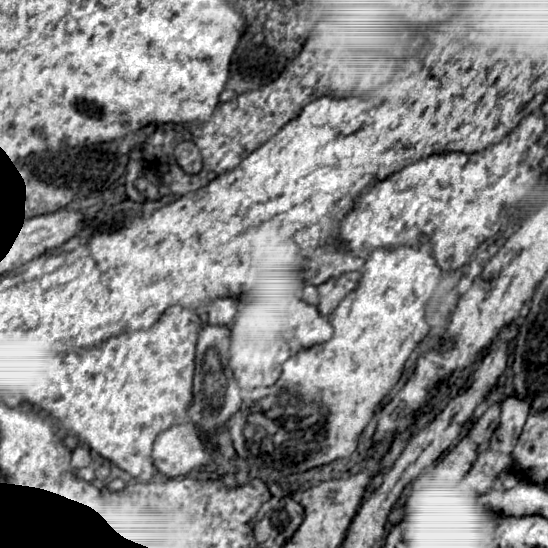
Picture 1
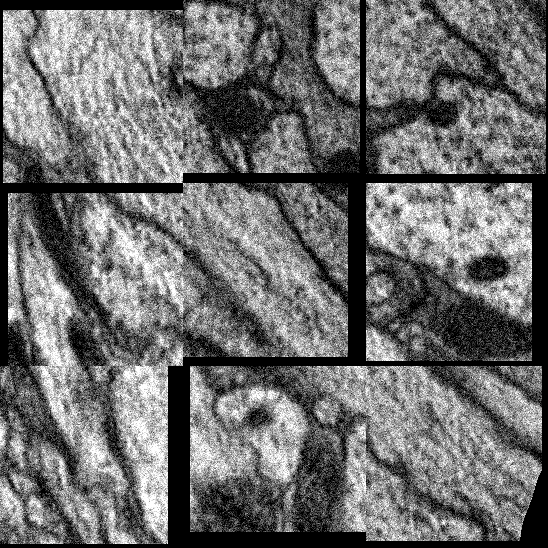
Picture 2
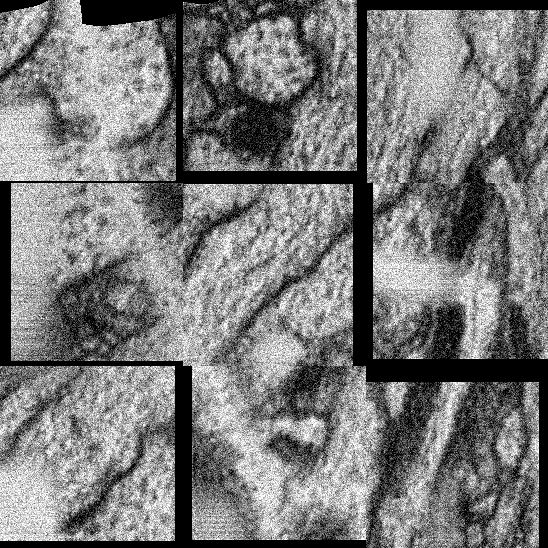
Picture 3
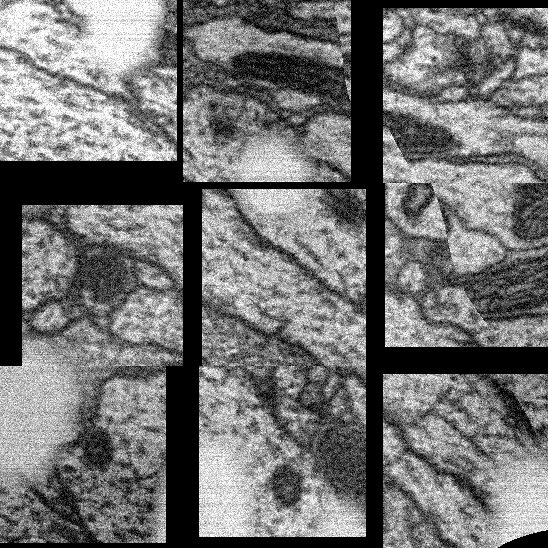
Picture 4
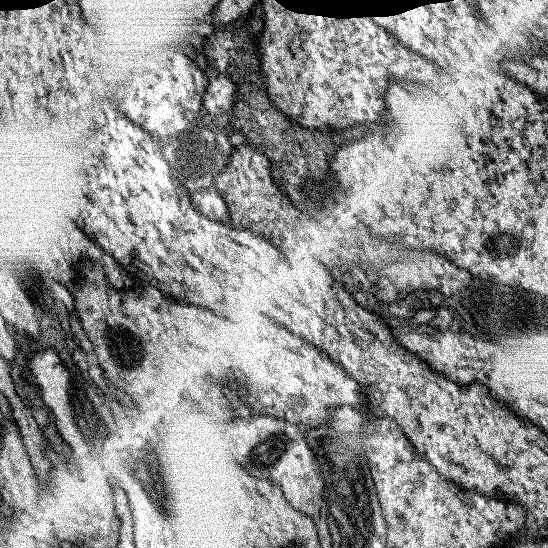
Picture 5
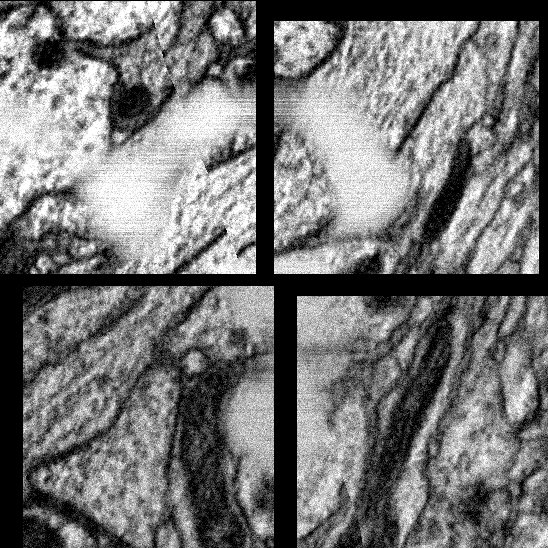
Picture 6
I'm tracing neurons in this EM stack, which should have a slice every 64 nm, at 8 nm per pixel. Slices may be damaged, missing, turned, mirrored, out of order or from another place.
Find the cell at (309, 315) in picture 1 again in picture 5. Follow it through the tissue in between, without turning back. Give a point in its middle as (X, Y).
(269, 448)

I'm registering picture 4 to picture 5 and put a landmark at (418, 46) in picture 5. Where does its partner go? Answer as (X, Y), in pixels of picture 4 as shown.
(25, 491)

